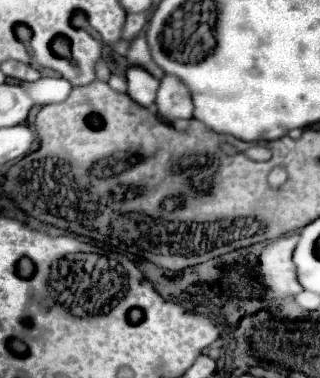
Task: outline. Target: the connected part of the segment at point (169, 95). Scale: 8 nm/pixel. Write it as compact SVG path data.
M164 76L160 80L154 102L158 106L158 116L168 124L174 124L180 118L192 118L190 94L186 86L174 76Z

